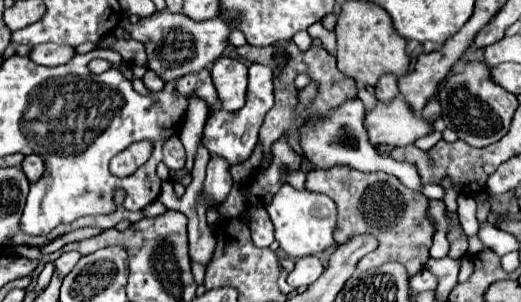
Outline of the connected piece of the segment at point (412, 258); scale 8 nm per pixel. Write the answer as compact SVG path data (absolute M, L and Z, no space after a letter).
M347 166L309 170L305 188L311 192L327 194L337 204L337 226L335 226L337 244L347 242L353 234L359 232L369 232L379 240L379 248L359 260L357 264L359 272L379 268L389 260L401 262L407 268L409 278L413 278L425 268L433 240L433 226L425 218L429 200L421 192L409 190L395 176L383 172L367 174Z

